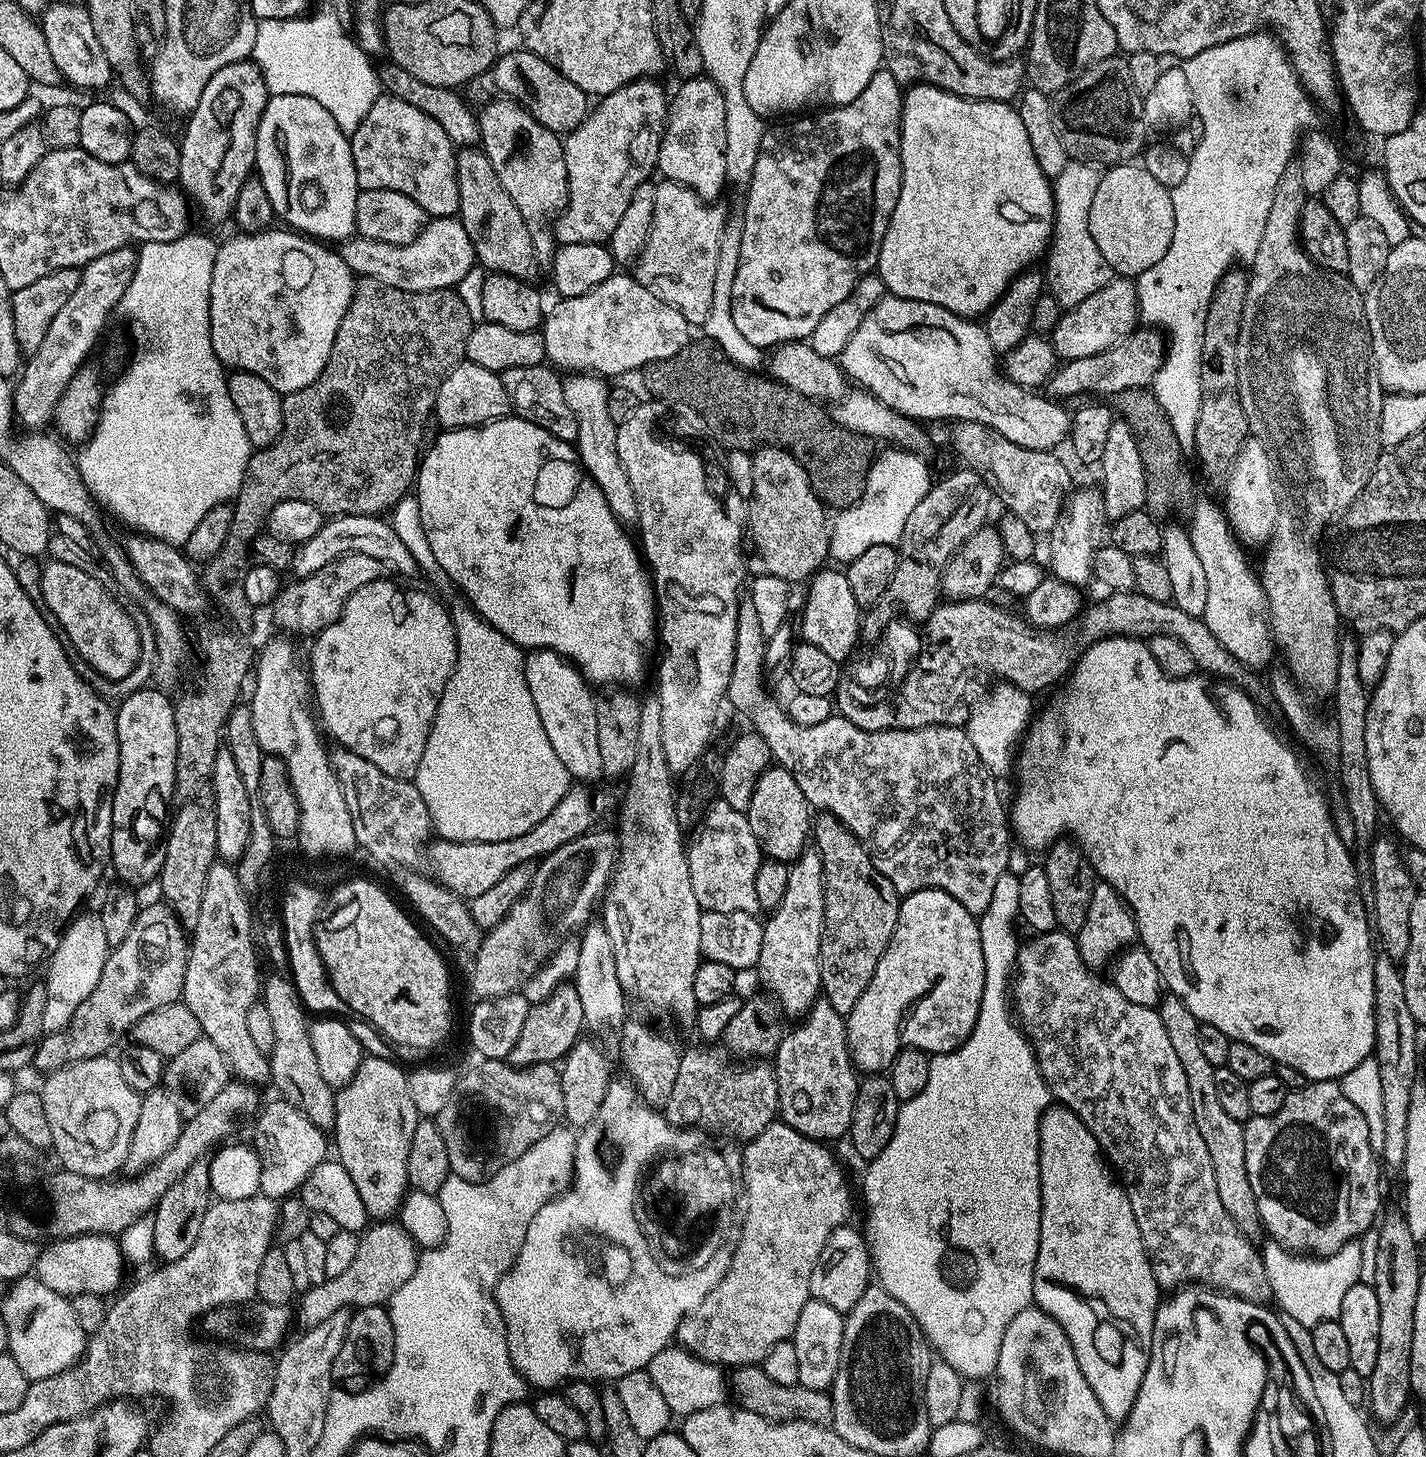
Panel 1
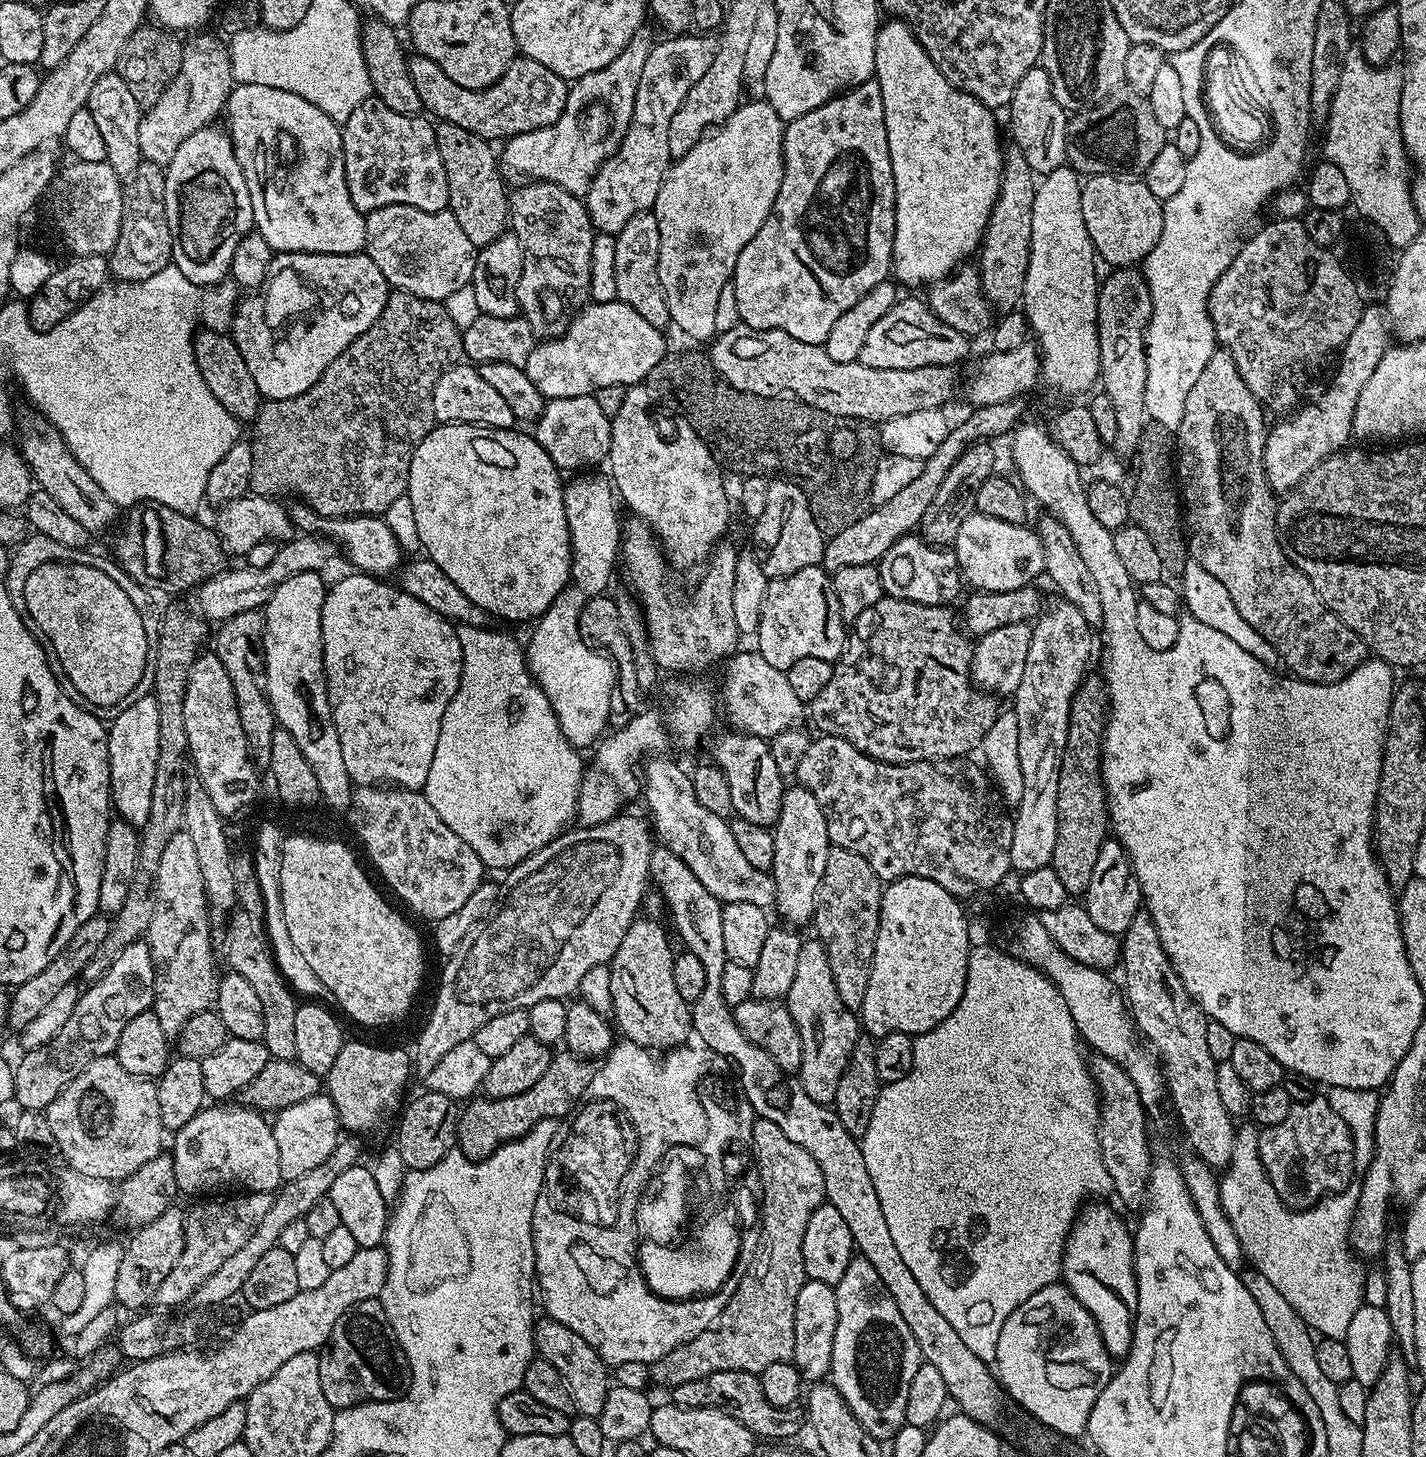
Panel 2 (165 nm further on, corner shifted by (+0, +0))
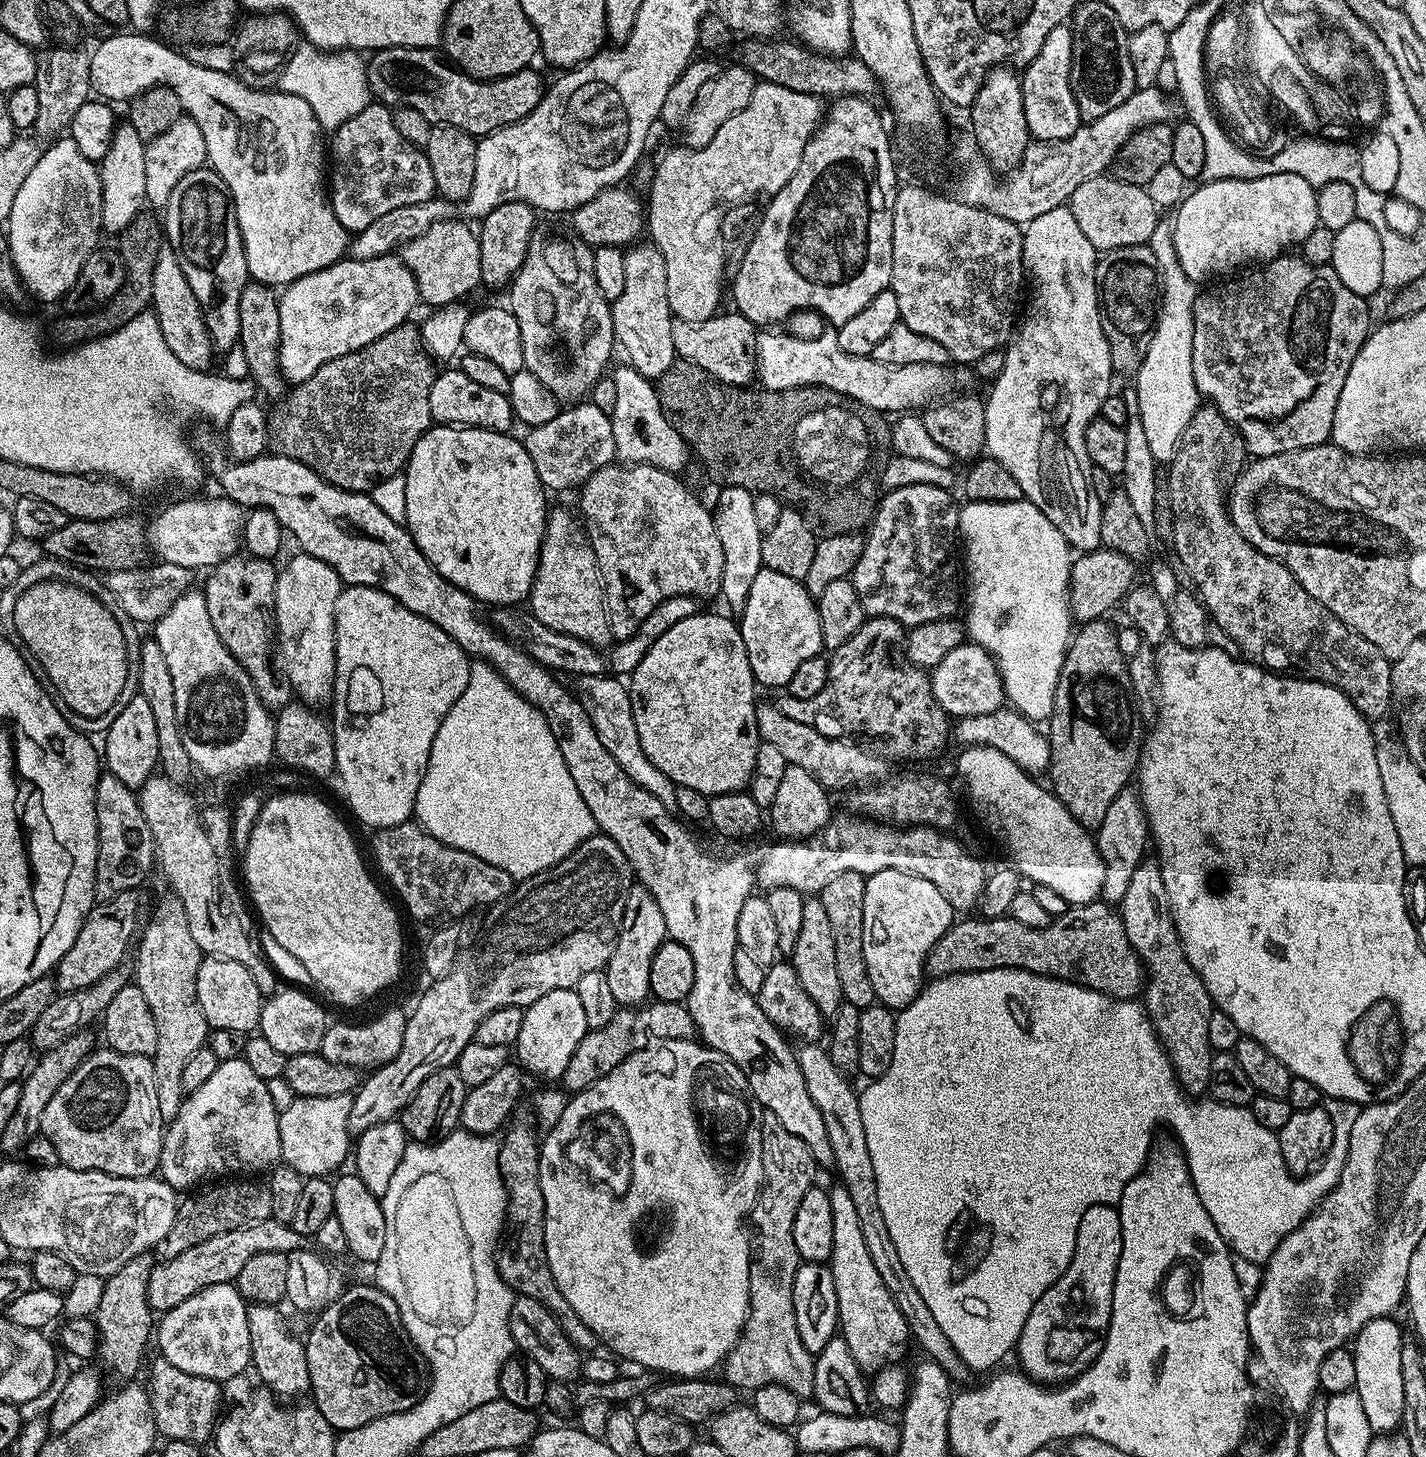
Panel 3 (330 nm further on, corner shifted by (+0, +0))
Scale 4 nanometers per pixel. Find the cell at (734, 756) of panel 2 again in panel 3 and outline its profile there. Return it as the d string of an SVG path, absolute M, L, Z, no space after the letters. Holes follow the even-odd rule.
M701 610L696 615L685 618L683 622L676 623L670 630L666 630L666 634L662 634L662 638L658 638L658 642L654 642L654 646L650 646L650 650L646 650L646 658L638 662L638 666L630 674L626 687L630 694L630 706L634 710L634 728L638 730L638 742L646 758L650 758L650 762L654 762L654 766L658 766L658 770L662 770L662 774L666 774L666 778L670 778L673 784L690 786L690 790L698 790L707 797L742 792L747 789L748 783L752 780L756 755L762 743L756 721L758 685L750 670L750 658L746 658L746 642L742 642L739 623L733 617L731 620L728 616L719 616L716 612Z

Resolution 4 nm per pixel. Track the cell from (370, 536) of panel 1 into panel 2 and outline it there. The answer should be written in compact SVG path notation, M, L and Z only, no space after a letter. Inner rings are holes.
M300 534L283 543L274 554L270 566L265 568L249 568L241 566L229 567L211 580L205 580L195 589L195 611L207 621L216 620L223 622L229 620L234 614L242 614L246 610L260 610L268 603L269 598L286 582L286 578L294 578L294 574L306 574L307 572L320 572L327 566L328 560L334 556L335 543L327 537L318 534Z

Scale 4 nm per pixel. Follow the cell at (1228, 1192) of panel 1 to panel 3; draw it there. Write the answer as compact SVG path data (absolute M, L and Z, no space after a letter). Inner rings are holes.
M1155 859L1140 861L1118 911L1122 926L1126 926L1126 938L1130 938L1130 946L1134 946L1144 963L1146 983L1142 989L1142 1003L1156 1037L1170 1058L1181 1088L1189 1097L1203 1097L1208 1092L1210 1062L1214 1055L1210 1046L1210 1014L1214 1005L1202 978L1198 978L1194 966L1190 966L1186 958L1166 898L1166 882L1162 882L1162 870Z

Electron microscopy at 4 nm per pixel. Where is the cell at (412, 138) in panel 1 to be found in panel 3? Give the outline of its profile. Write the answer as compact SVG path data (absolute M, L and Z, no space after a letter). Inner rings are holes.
M373 102L330 136L330 199L338 222L350 234L366 230L374 218L437 195L434 174L422 148L415 148L394 126L392 112Z

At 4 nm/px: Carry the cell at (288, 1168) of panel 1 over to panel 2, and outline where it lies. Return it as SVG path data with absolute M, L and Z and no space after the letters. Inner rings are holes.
M321 1094L306 1098L306 1102L298 1102L298 1106L280 1109L275 1113L272 1133L274 1142L278 1142L280 1175L289 1181L314 1170L314 1166L321 1162L326 1162L326 1158L330 1158L330 1150L334 1150L342 1135L342 1129L334 1110L334 1102L328 1095Z

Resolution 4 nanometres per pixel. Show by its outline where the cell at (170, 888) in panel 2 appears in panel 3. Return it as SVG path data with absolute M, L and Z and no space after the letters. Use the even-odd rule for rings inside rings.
M167 894L156 904L152 912L152 921L143 925L138 936L138 943L134 948L134 983L138 990L146 998L150 1010L154 1014L154 1022L158 1026L158 1050L151 1056L154 1066L154 1086L158 1093L158 1110L162 1110L162 1118L171 1122L178 1114L185 1098L185 1090L182 1086L182 1074L190 1062L190 1057L208 1042L210 1031L206 1022L206 1014L202 1014L202 1006L198 1006L198 966L202 959L202 953L198 942L194 942L190 934L190 922L186 922L186 910L182 902L175 894Z

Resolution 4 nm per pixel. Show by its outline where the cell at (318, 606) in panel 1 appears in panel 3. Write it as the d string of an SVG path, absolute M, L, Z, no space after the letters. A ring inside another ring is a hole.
M675 596L658 606L654 606L654 610L650 610L650 614L646 614L646 618L638 626L634 635L625 640L615 641L607 649L608 660L604 657L605 653L593 644L582 642L582 638L574 638L565 632L550 630L550 626L538 622L538 618L534 618L532 611L525 610L523 607L497 607L493 611L496 613L490 616L490 620L500 635L506 637L510 643L515 644L526 654L530 654L530 658L534 658L542 667L553 673L573 672L573 677L579 678L582 676L602 676L609 672L624 678L636 669L638 662L642 662L642 658L646 658L646 650L650 650L650 646L654 646L654 642L658 642L658 638L662 638L662 634L666 634L666 630L670 630L678 622L683 622L685 618L696 615L701 611L701 608L701 601L694 596Z

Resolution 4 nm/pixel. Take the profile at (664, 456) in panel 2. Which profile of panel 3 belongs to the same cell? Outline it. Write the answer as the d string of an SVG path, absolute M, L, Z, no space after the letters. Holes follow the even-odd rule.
M623 366L616 373L611 373L610 379L618 390L618 398L614 401L611 419L614 430L614 446L616 456L625 465L649 464L673 474L679 473L690 460L690 449L687 442L670 426L662 406L658 402L656 385L649 377L638 374L631 366Z

